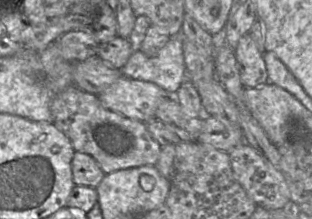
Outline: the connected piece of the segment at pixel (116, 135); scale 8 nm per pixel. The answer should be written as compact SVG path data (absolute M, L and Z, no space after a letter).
M71 85L51 101L52 123L64 133L76 152L93 157L105 174L122 169L155 166L162 149L146 128L146 123L124 117L106 109L98 95Z

